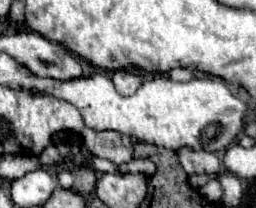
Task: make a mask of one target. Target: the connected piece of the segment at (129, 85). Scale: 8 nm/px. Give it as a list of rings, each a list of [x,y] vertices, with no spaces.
[[[118,70],[112,74],[112,82],[116,86],[116,92],[118,94],[124,94],[124,96],[130,96],[138,90],[140,86],[140,76],[128,72],[128,70]]]

